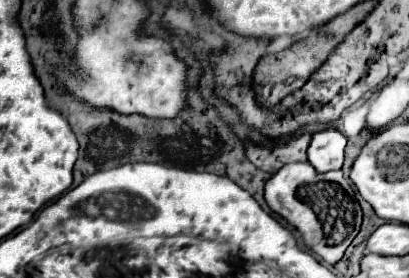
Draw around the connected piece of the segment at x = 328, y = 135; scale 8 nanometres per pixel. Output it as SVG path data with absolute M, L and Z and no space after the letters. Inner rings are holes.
M335 129L319 131L313 135L311 145L307 149L309 163L315 167L317 173L325 173L331 169L341 169L343 165L343 149L345 149L345 135Z

